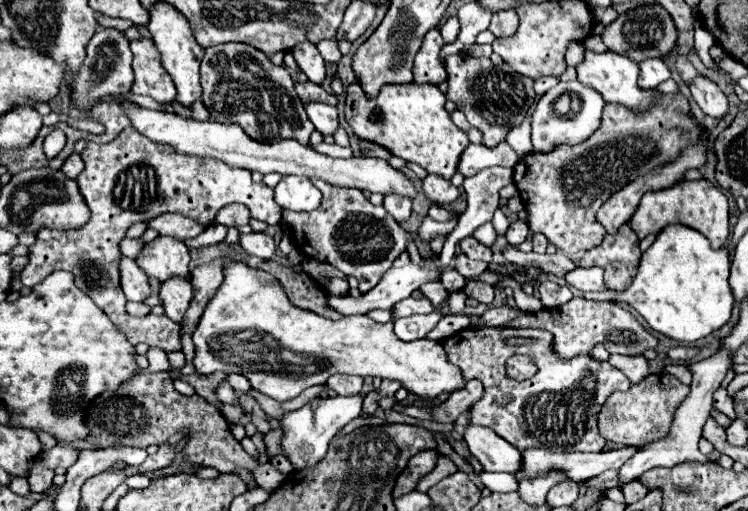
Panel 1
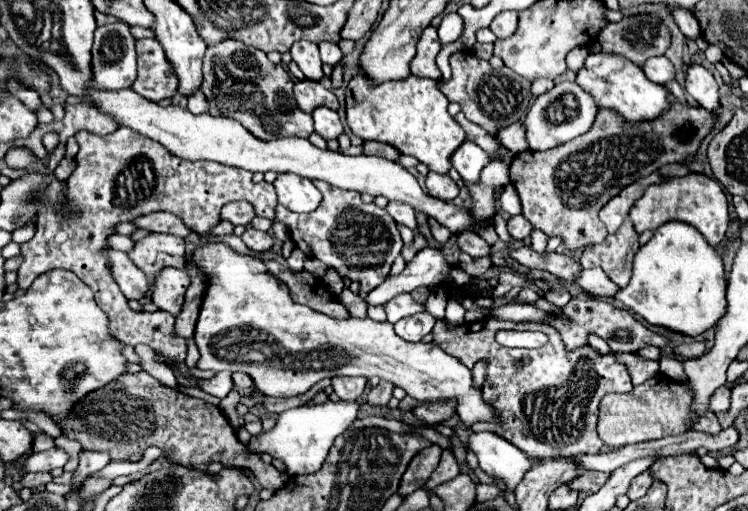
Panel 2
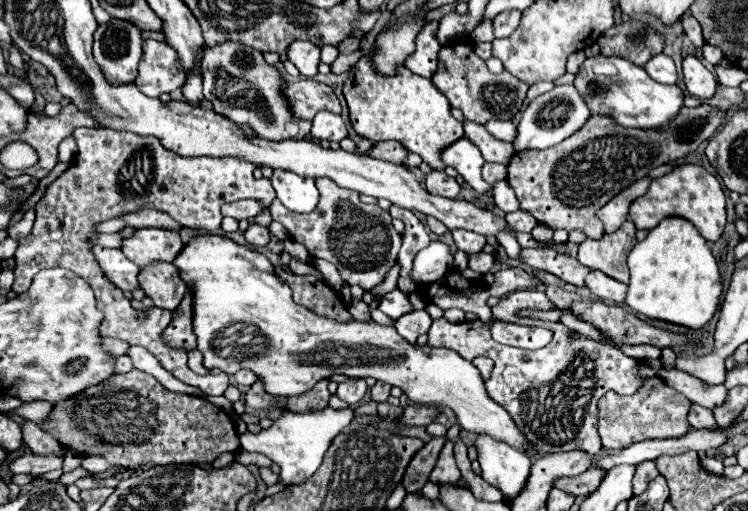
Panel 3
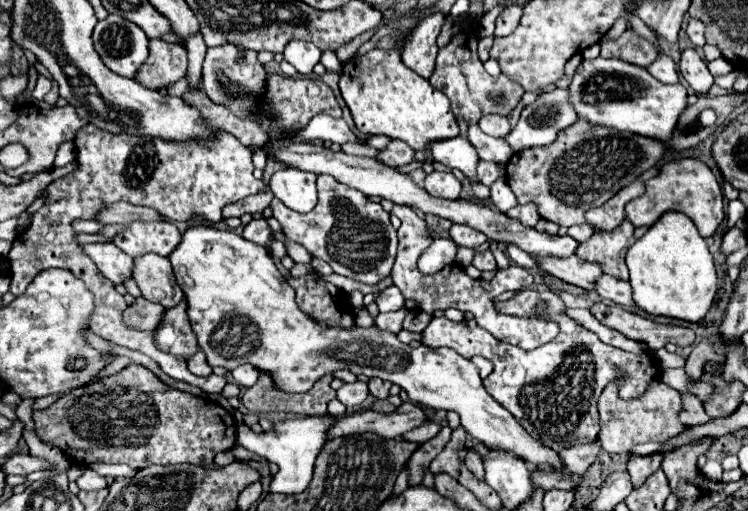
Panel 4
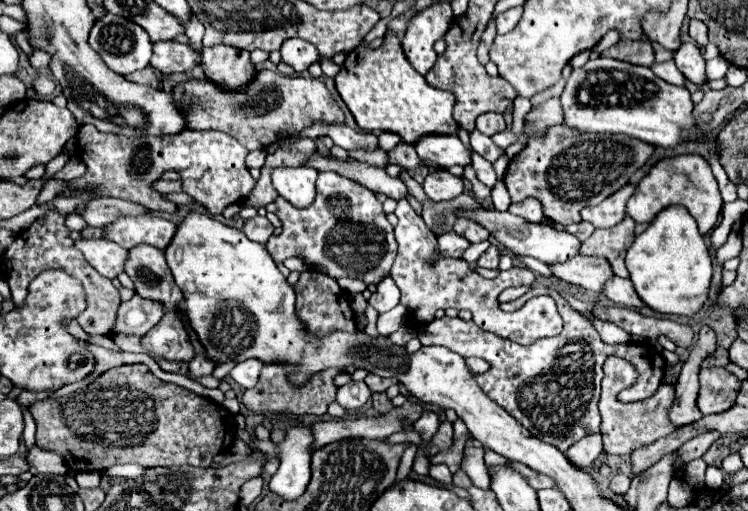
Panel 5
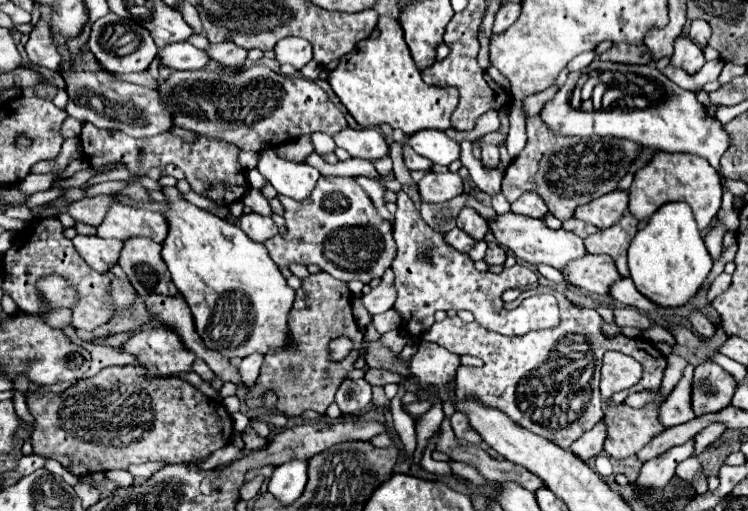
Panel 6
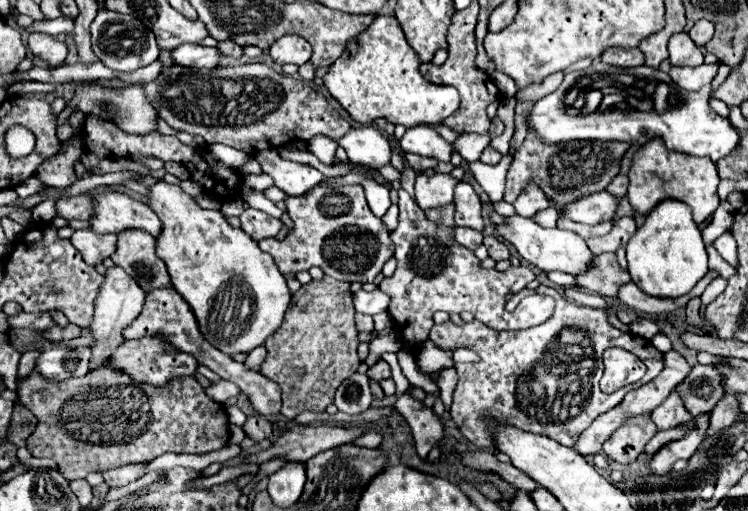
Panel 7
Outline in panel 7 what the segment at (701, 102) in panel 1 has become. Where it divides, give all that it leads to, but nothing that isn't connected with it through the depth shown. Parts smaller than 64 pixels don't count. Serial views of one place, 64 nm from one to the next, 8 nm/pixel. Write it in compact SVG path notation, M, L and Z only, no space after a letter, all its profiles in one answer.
M686 32L674 34L670 38L670 62L672 66L700 66L704 64L704 56L700 52L700 48L692 42L692 38Z

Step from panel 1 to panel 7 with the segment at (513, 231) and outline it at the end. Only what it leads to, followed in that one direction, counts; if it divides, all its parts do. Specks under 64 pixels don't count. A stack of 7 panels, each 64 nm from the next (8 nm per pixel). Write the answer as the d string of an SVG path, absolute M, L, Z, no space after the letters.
M528 184L514 202L516 214L520 214L520 216L534 216L536 212L540 212L548 206L550 206L550 200L544 196L544 192L536 184Z

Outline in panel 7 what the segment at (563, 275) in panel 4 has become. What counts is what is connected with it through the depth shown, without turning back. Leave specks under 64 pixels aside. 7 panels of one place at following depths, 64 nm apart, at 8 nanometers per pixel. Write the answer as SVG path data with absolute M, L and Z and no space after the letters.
M608 252L594 256L592 268L576 276L576 286L596 292L600 296L616 296L618 288L626 282L630 282L630 274L622 270L616 262L616 256Z

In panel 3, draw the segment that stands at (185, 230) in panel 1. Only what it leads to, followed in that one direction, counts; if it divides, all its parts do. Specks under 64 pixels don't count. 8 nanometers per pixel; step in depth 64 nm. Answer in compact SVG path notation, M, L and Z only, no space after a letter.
M142 208L138 212L126 214L122 216L122 220L126 220L128 226L132 226L134 230L140 230L140 228L164 228L164 230L174 230L174 232L182 230L182 224L178 224L174 218L152 208Z

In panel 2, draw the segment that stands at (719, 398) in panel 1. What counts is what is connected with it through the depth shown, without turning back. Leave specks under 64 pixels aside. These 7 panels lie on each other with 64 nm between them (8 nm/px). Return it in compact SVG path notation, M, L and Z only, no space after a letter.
M720 386L712 394L712 398L710 398L710 410L712 412L726 412L730 408L730 392L726 392L726 390L730 390L730 388L728 386Z

